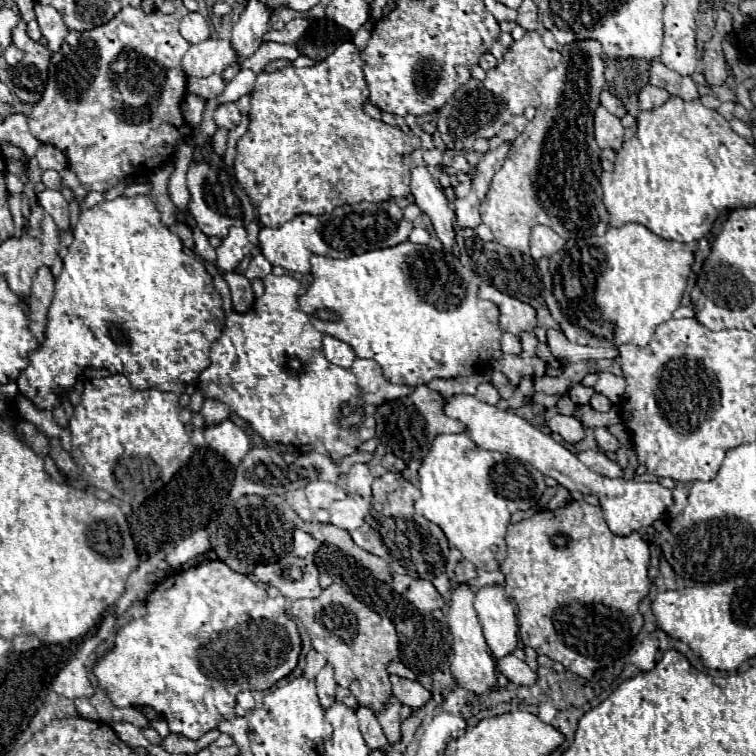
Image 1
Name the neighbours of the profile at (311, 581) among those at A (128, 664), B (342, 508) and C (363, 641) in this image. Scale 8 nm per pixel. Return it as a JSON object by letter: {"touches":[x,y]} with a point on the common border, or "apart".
{"A":{"touches":[257,581]},"B":"apart","C":{"touches":[307,598]}}

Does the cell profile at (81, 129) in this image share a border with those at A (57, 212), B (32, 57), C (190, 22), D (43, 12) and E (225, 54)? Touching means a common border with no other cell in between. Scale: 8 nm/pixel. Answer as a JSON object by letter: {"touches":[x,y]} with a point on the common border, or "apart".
{"A":"apart","B":{"touches":[47,79]},"C":{"touches":[180,32]},"D":{"touches":[62,44]},"E":{"touches":[181,61]}}

